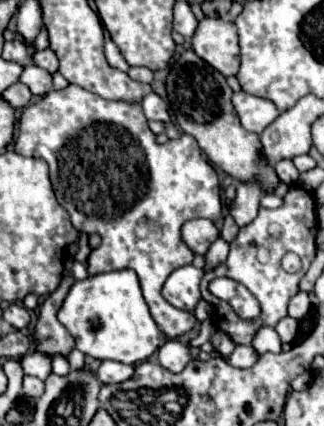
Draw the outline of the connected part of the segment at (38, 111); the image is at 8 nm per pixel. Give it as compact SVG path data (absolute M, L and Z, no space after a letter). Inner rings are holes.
M76 84L64 90L50 90L38 102L24 108L18 122L16 152L22 156L42 158L50 166L50 182L58 202L68 210L72 226L78 232L100 234L102 242L88 256L88 276L130 268L138 274L144 300L158 328L168 338L188 334L196 316L174 308L162 298L162 286L166 278L180 266L192 262L194 254L184 244L180 228L192 218L217 220L222 216L221 187L214 168L202 158L198 142L190 134L180 134L176 140L158 144L156 136L148 128L146 116L140 104L110 102L94 92L88 92Z

